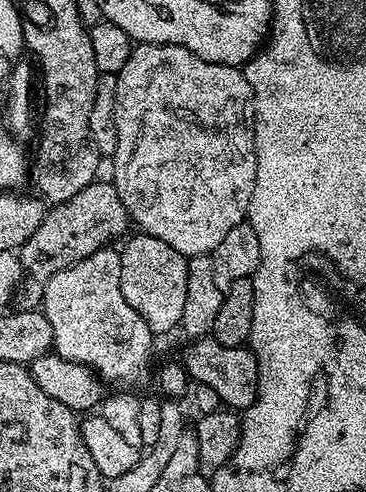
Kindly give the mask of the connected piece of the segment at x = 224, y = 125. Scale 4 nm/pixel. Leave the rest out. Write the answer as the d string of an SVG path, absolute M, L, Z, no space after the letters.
M141 43L132 46L129 61L117 72L117 101L113 121L117 125L117 141L115 142L115 176L113 182L121 201L125 205L130 222L146 234L165 241L177 253L185 256L210 255L221 245L225 233L247 218L247 210L253 197L255 178L257 177L257 157L255 156L255 98L246 74L240 68L221 65L213 61L205 61L197 57L189 49L174 47L168 43Z

